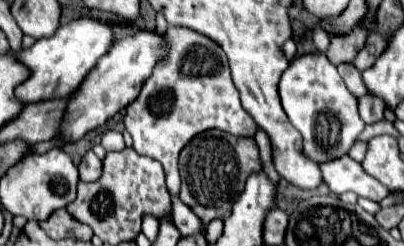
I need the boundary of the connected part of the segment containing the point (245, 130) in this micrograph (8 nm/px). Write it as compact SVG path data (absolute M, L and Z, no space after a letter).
M170 26L164 34L164 42L166 42L164 48L168 54L158 60L150 78L144 82L140 96L126 106L124 126L134 140L134 150L138 154L144 154L144 156L158 160L164 166L168 190L172 196L178 196L180 194L178 156L180 156L180 150L196 134L210 130L210 128L218 128L224 132L232 132L234 136L254 136L256 122L252 120L252 116L248 116L248 112L244 112L240 98L238 98L238 92L236 92L236 86L232 84L232 78L230 78L226 54L216 42L212 42L210 38L198 34L190 28L182 28L182 26Z

